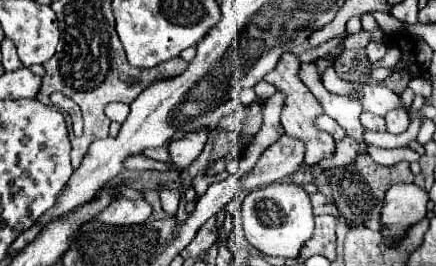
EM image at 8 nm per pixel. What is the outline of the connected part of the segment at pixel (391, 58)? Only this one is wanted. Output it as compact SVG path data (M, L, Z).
M388 45L388 51L386 51L384 59L378 61L378 63L374 63L374 67L392 67L392 65L396 65L400 61L398 57L400 57L398 55L398 47L396 45Z

